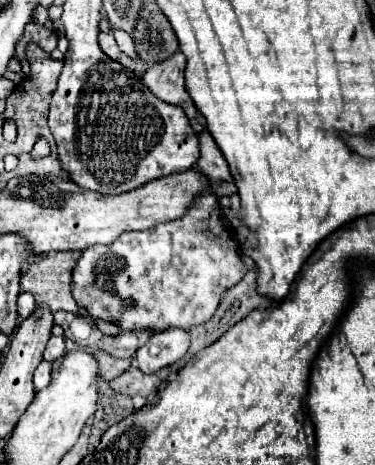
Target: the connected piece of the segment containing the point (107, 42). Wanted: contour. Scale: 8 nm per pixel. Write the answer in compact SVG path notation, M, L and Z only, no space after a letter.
M99 32L99 46L101 46L101 50L111 58L111 60L117 60L117 62L121 62L123 66L129 66L129 56L125 56L121 50L119 50L119 46L117 46L117 42L115 42L115 38L113 38L113 34L111 32Z

